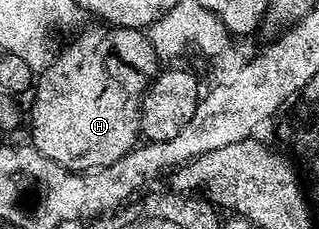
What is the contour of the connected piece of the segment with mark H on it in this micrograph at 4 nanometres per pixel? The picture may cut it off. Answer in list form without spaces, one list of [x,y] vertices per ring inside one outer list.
[[[93,24],[65,51],[58,53],[53,62],[36,79],[32,91],[33,107],[27,110],[31,145],[57,165],[72,171],[98,170],[111,165],[138,145],[141,134],[141,96],[145,87],[159,72],[159,59],[149,43],[148,33],[126,26]]]

